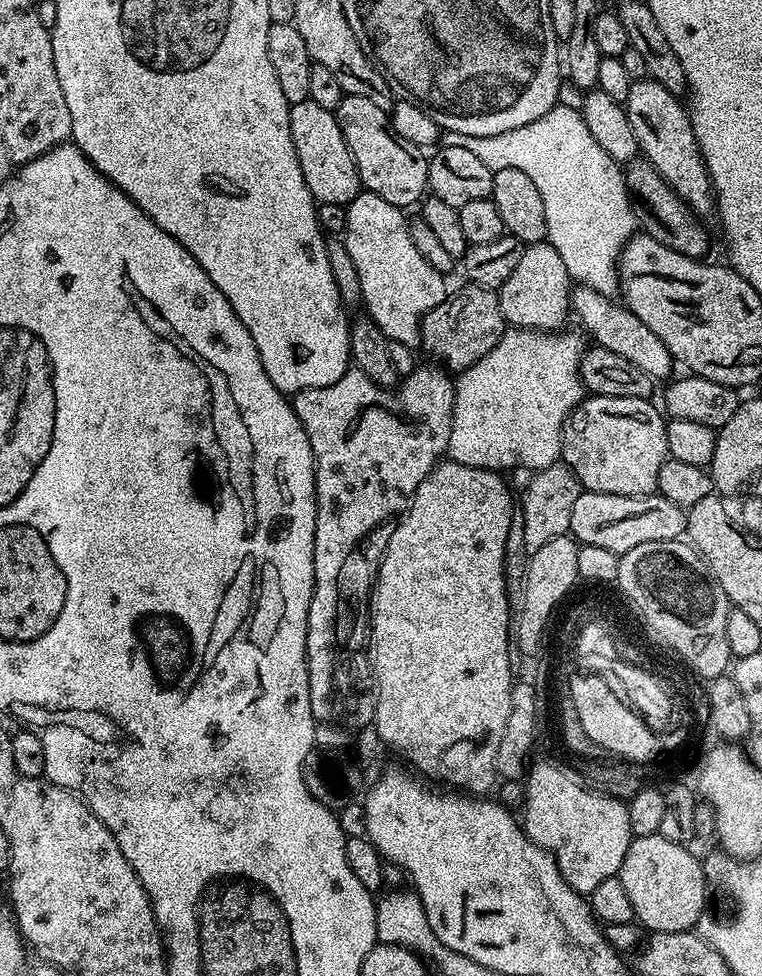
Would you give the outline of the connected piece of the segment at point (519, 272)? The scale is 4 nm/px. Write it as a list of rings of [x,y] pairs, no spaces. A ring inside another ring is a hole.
[[[550,243],[527,245],[514,269],[498,290],[502,314],[512,328],[527,328],[529,332],[555,332],[570,316],[574,281],[562,262],[562,254]]]

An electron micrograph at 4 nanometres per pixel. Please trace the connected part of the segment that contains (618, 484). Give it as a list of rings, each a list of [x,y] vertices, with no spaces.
[[[589,395],[570,413],[560,439],[560,454],[580,479],[581,489],[623,496],[651,496],[656,492],[658,470],[669,455],[666,420],[652,403],[651,399]]]

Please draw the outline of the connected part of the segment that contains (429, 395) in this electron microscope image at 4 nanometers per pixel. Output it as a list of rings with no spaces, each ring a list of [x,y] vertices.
[[[421,363],[409,376],[403,377],[393,388],[383,388],[381,384],[376,384],[362,370],[355,366],[349,367],[338,382],[330,382],[330,386],[318,386],[317,388],[307,388],[295,393],[291,397],[294,414],[298,414],[298,422],[302,422],[302,430],[306,430],[306,438],[310,438],[310,450],[314,454],[316,463],[316,525],[314,526],[314,594],[310,602],[310,614],[306,616],[306,662],[308,663],[308,677],[310,678],[310,710],[317,722],[335,721],[338,712],[331,706],[331,691],[335,688],[332,685],[332,671],[338,667],[336,651],[340,648],[341,628],[339,626],[339,615],[336,610],[338,599],[335,595],[335,579],[346,572],[349,567],[348,555],[363,542],[364,536],[368,536],[379,524],[384,524],[388,519],[399,517],[412,502],[412,495],[422,486],[422,482],[429,476],[436,465],[445,459],[448,443],[450,442],[450,430],[454,426],[454,398],[456,397],[456,385],[453,377],[449,375],[443,367],[435,363]]]

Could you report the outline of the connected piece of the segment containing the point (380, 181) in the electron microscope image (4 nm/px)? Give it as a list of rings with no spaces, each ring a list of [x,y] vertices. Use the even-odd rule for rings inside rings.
[[[345,94],[335,113],[342,138],[346,138],[346,146],[350,146],[350,154],[358,166],[361,185],[399,208],[408,210],[411,204],[419,205],[428,188],[429,157],[425,149],[414,146],[414,142],[394,130],[389,109],[370,102],[370,98]]]

